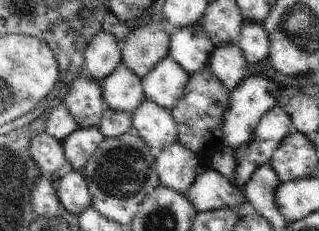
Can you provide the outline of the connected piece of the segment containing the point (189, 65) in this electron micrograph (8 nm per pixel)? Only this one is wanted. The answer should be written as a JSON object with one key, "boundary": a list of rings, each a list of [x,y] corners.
{"boundary":[[[199,23],[190,27],[172,30],[168,55],[191,76],[209,63],[215,47]]]}

